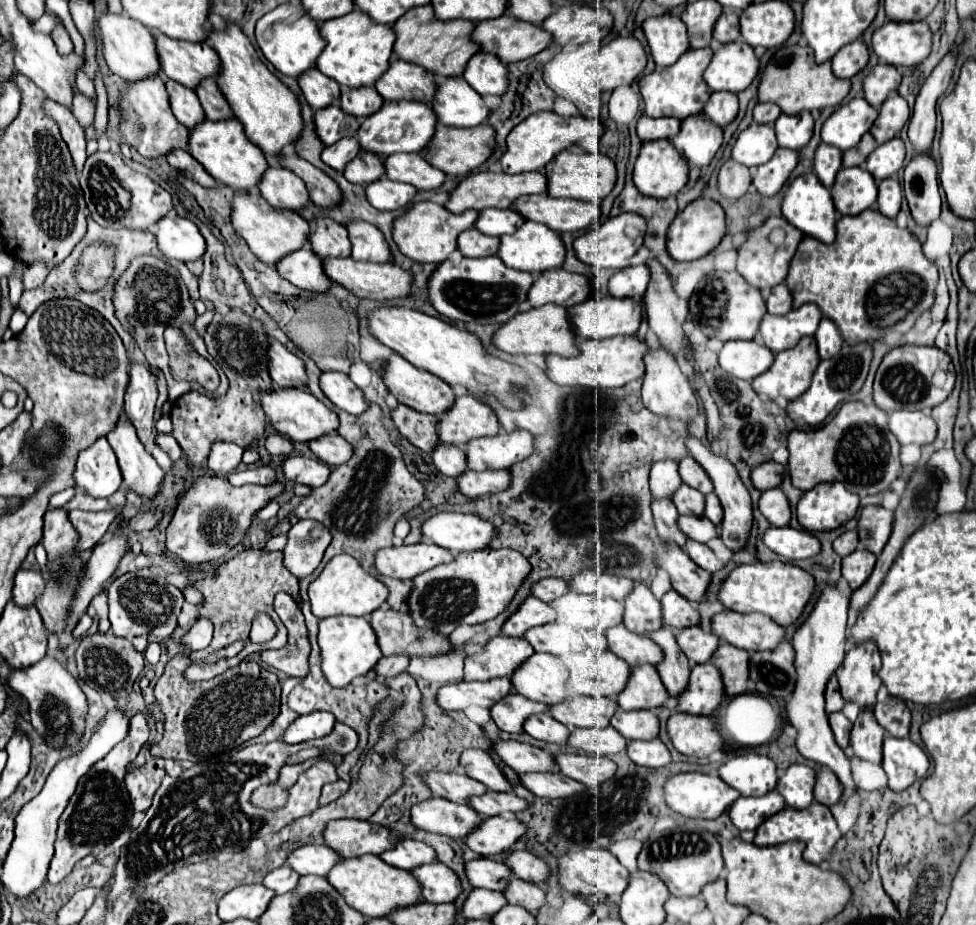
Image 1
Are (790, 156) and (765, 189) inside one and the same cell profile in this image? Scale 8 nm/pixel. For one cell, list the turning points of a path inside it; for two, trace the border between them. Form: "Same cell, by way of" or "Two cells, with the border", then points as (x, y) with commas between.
Same cell, by way of (782, 173)

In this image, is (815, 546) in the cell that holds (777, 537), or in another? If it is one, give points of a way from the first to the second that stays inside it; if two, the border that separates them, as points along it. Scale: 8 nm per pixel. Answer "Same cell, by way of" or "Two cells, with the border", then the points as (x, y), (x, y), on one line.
Same cell, by way of (777, 535)

